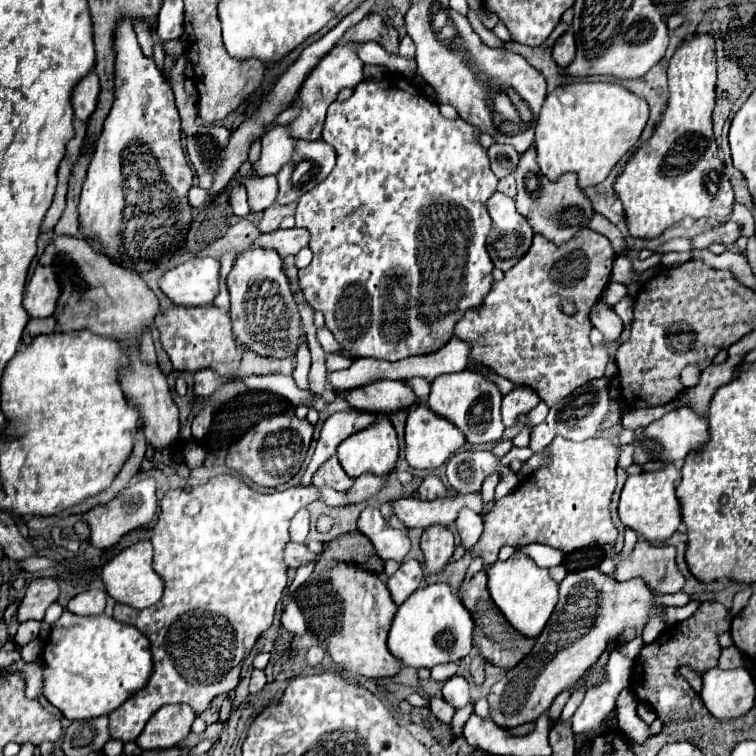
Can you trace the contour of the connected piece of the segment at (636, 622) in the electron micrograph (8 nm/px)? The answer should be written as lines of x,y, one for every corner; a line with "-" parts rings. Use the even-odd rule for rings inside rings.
586,568
580,572
570,572
560,582
560,600
544,626
542,634
536,640
536,646
532,648
532,654
526,656
516,668
508,670
500,682
496,682
488,694
488,704
492,712
492,720
498,728
514,728
526,722
536,722
552,704
552,700
566,688
570,688
604,652
606,644
616,638
618,634
626,632
628,628
634,628
636,632
642,630
642,626
650,620
650,604
656,594
650,594
650,588
642,580
628,580
628,582
616,582
612,576
602,574
598,568

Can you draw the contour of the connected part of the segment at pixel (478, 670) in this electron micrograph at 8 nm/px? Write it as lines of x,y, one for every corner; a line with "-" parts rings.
478,656
478,658
474,658
472,660
472,668
470,668
470,672
472,672
472,676
474,676
474,682
478,684
478,686
482,686
482,682
484,682
484,664
486,664
486,660
482,658
482,656

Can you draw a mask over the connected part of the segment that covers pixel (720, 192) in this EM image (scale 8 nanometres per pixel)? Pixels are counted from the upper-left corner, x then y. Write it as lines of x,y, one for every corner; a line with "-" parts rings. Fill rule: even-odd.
698,34
684,42
672,56
668,66
668,106
658,124
654,136
638,148
638,152
628,160
624,172
614,182
614,190
624,204
624,216
628,232
634,238
656,238
666,228
678,224
686,216
690,218
712,218
716,224
730,220
734,206
734,192
724,174
724,162
716,156
718,144
712,134
712,110
714,110
714,86
716,86
716,54
714,38

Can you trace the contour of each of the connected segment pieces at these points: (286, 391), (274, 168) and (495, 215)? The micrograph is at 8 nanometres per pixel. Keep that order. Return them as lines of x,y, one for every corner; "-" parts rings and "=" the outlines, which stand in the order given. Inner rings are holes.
268,374
268,376
246,376
246,380
242,380
250,390
268,390
274,394
280,394
284,398
288,398
294,406
306,404
308,394
302,392
292,376
282,376
282,374
=
278,126
262,136
262,154
256,164
252,164
252,170
258,178
276,174
286,160
290,160
294,152
296,140
290,138
288,126
=
494,192
488,202
492,230
486,238
486,250
496,268
512,268
532,244
532,228
524,216
518,214
516,204
502,192

